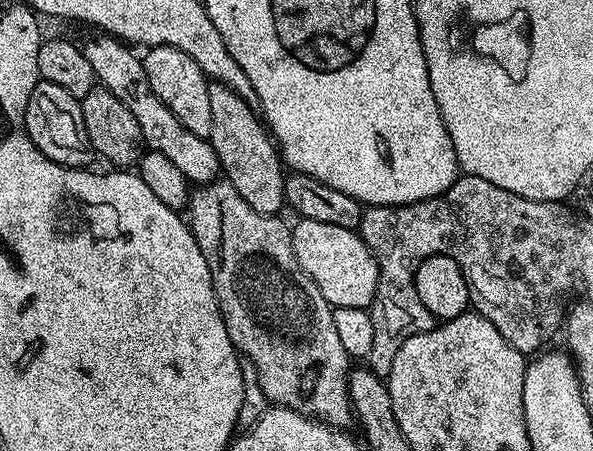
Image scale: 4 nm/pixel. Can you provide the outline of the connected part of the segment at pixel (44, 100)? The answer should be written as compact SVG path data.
M39 80L32 94L29 95L29 106L25 110L24 129L27 137L45 154L52 164L63 164L66 168L86 169L97 153L89 142L89 134L85 130L83 106L69 90L61 90L61 86L53 86L53 82Z

